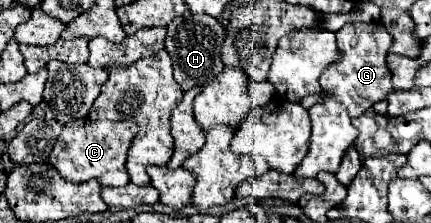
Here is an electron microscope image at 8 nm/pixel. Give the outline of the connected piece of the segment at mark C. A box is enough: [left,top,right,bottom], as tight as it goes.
[49,118,139,186]

